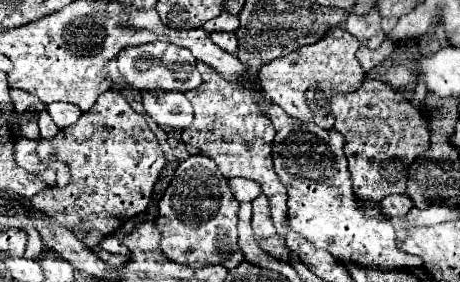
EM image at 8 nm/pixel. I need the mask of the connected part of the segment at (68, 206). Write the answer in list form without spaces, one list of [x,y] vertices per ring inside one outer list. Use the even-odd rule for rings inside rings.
[[[114,91],[102,93],[96,105],[88,113],[82,113],[78,123],[58,131],[54,139],[39,139],[36,152],[42,161],[68,163],[72,179],[62,189],[52,187],[38,191],[30,205],[68,229],[72,229],[78,221],[84,221],[92,235],[86,241],[88,247],[98,245],[102,235],[118,231],[130,217],[148,207],[152,187],[166,165],[164,151],[146,119]],[[120,113],[130,113],[130,117]]]

